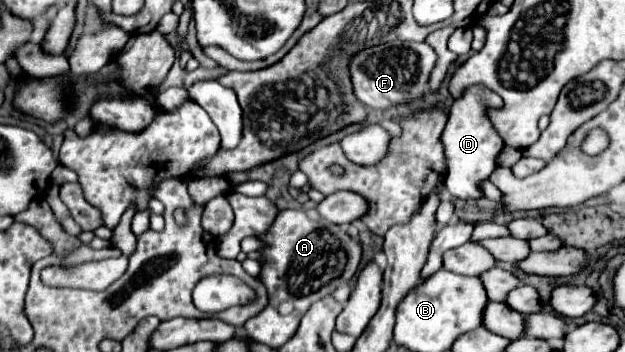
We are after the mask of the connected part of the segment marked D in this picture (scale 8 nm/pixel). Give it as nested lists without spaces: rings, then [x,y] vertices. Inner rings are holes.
[[[471,85],[467,91],[453,101],[449,111],[449,121],[443,131],[445,145],[445,161],[447,175],[445,187],[457,199],[479,199],[483,197],[479,191],[479,183],[489,179],[489,173],[497,167],[495,157],[503,149],[503,139],[495,131],[491,119],[487,117],[487,109],[497,108],[504,104],[502,98],[483,85]]]

